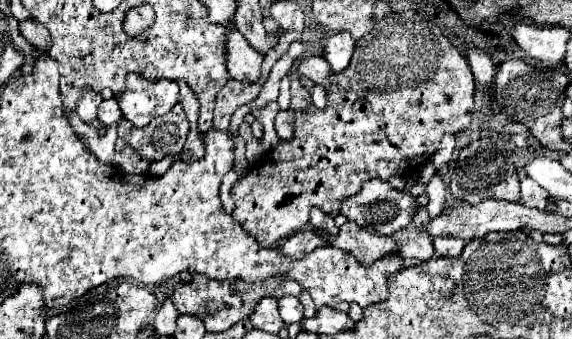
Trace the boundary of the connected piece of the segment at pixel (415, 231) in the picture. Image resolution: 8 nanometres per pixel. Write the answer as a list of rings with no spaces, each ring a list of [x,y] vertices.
[[[418,208],[414,220],[396,232],[396,242],[402,242],[402,248],[398,250],[408,260],[430,260],[434,254],[432,238],[426,234],[426,222],[430,222],[430,216],[426,208]]]

